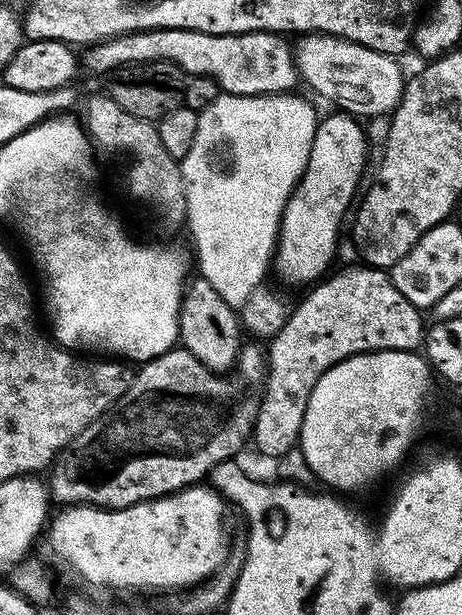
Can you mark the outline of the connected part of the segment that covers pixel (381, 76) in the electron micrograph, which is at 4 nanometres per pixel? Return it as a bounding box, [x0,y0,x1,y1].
[293,33,404,119]

